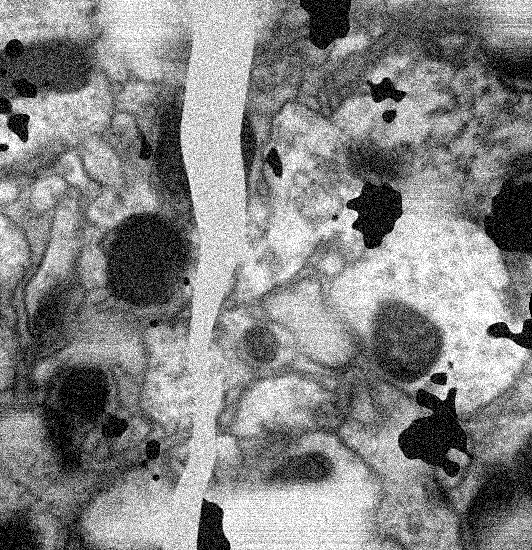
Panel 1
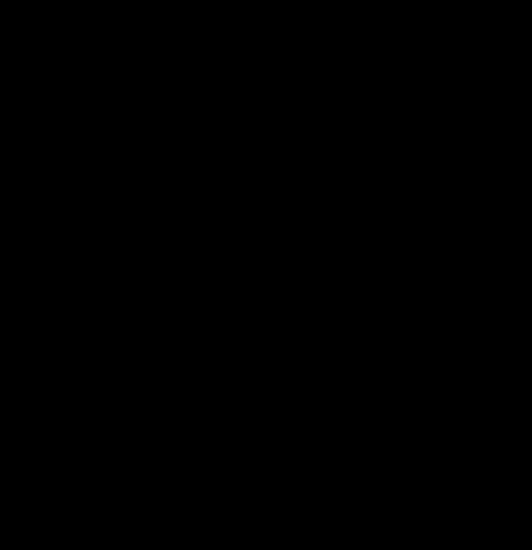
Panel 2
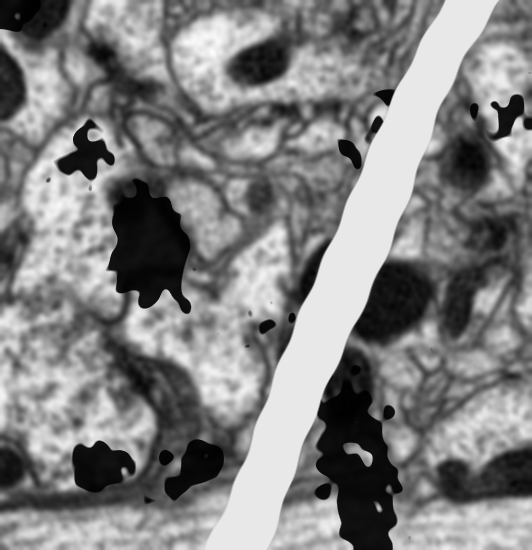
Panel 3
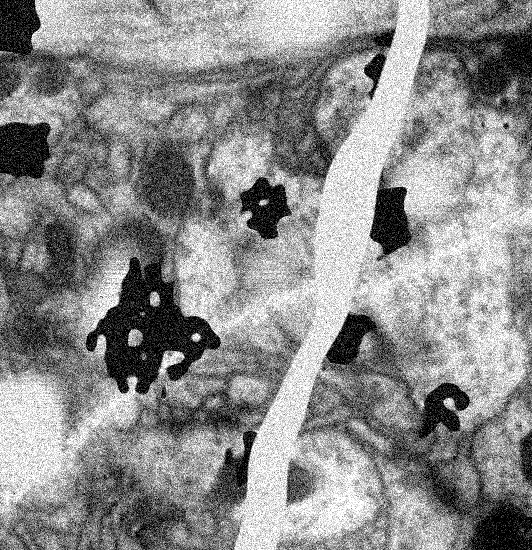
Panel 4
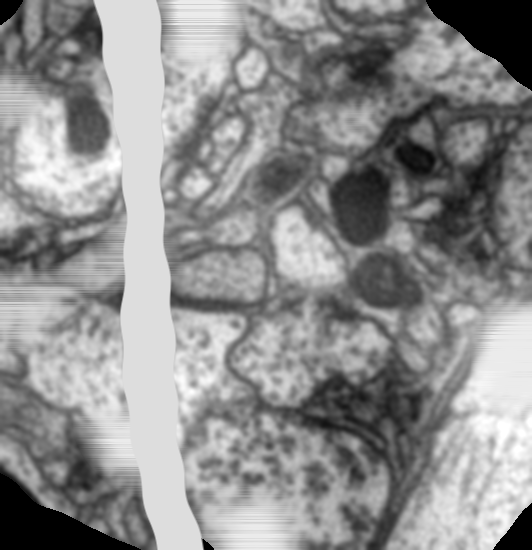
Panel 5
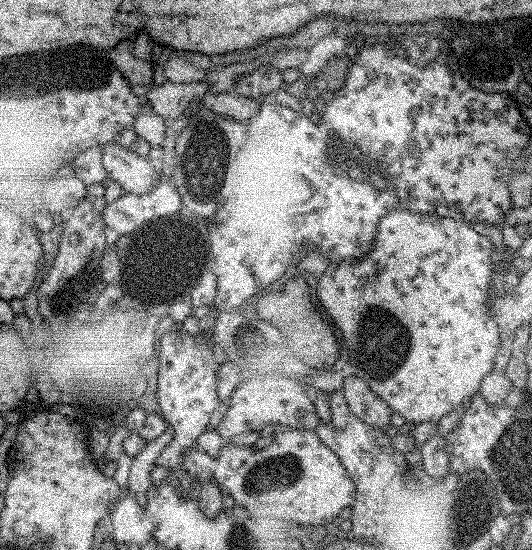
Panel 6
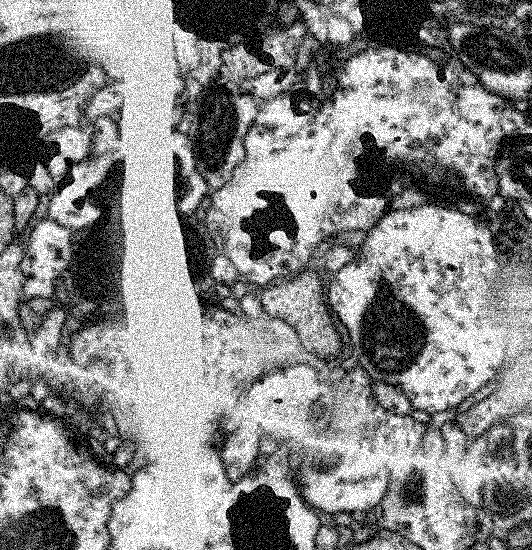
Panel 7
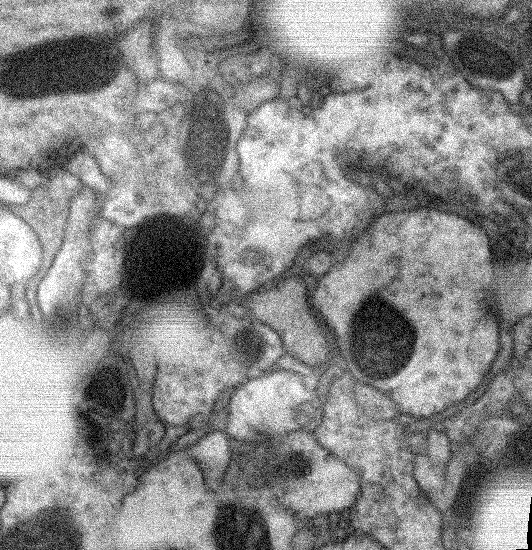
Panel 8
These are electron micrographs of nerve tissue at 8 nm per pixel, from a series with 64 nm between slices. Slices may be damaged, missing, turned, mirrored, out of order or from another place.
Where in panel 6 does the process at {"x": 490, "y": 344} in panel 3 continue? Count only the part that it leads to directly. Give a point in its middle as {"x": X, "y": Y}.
{"x": 43, "y": 220}

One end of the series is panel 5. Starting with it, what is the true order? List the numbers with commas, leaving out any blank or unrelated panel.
5, 4, 3, 6, 1, 8, 7

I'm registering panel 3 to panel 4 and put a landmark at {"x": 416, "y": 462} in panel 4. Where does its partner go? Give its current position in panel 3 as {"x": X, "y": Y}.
{"x": 132, "y": 81}

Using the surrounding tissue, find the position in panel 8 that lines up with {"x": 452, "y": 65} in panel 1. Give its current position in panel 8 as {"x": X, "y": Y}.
{"x": 418, "y": 64}

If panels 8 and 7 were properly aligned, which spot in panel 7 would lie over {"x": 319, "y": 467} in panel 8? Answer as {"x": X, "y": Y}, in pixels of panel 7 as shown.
{"x": 344, "y": 464}

